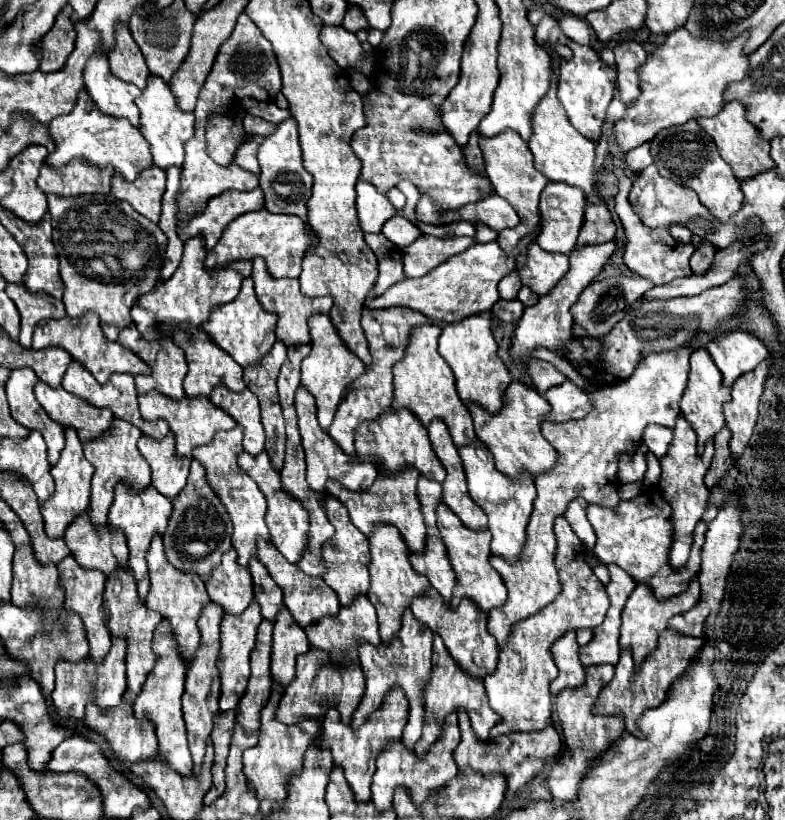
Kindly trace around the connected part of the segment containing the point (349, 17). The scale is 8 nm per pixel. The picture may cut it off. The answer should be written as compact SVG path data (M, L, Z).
M348 4L348 10L346 10L346 16L344 16L342 26L348 32L358 32L358 30L366 28L368 22L366 22L366 16L364 16L362 8L356 8L356 4Z

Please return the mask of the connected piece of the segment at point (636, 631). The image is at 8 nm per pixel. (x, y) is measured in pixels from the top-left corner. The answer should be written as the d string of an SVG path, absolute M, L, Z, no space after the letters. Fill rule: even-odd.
M696 576L692 578L688 590L682 592L680 596L672 596L672 600L656 600L656 596L652 596L652 592L648 592L648 584L638 584L636 590L630 594L626 608L622 612L620 648L622 650L630 648L636 666L642 664L642 660L656 648L658 634L660 634L660 630L664 630L668 626L668 620L676 614L682 614L682 612L688 612L690 608L694 608L698 598L700 598L700 582L696 580Z

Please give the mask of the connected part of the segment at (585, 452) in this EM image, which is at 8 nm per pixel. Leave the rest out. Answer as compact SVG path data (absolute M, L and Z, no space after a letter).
M690 344L680 346L678 350L648 354L644 360L640 360L634 374L628 380L588 392L594 404L594 410L588 416L560 424L544 422L542 428L544 438L550 440L556 452L560 452L560 464L556 464L556 468L552 468L548 476L540 476L540 480L534 480L538 496L534 500L534 510L528 522L524 542L526 546L524 552L520 552L520 560L516 560L516 564L508 564L506 560L500 560L500 556L490 556L490 564L500 572L508 588L506 604L500 608L492 608L492 614L488 614L488 630L498 640L500 646L506 644L512 624L540 612L562 590L554 566L556 536L552 528L554 520L560 514L564 514L568 502L578 496L584 496L586 502L590 504L614 508L620 502L616 456L624 450L632 450L642 440L642 432L650 422L674 428L676 416L680 414L678 402L688 382L690 354L692 354Z

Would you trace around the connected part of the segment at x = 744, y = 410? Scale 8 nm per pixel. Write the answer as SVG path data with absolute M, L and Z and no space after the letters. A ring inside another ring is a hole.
M762 360L754 372L746 372L732 386L732 400L724 404L726 426L732 430L730 450L740 456L752 436L758 418L758 404L768 376L768 360Z

